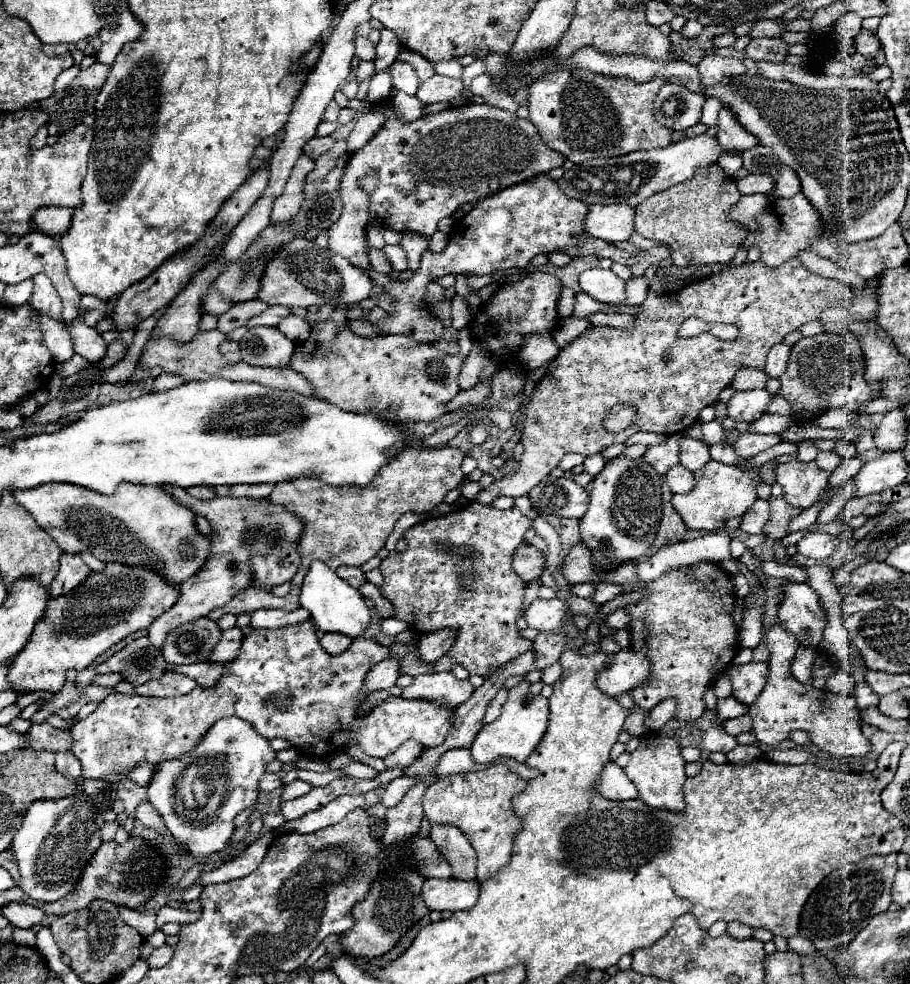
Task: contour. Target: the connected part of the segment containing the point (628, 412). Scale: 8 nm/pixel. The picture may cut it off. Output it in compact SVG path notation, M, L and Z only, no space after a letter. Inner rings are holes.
M619 404L619 406L615 406L615 408L609 412L609 416L605 418L605 428L607 428L609 432L617 432L617 430L623 430L625 426L629 426L633 420L635 420L633 408Z

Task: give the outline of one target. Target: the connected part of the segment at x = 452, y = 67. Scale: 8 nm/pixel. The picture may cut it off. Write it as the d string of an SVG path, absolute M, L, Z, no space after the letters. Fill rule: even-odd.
M455 60L433 62L435 74L451 78L461 78L463 67Z

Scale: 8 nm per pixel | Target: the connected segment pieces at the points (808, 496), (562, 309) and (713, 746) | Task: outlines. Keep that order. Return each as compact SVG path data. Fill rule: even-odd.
M797 459L781 464L775 470L777 484L783 488L783 498L795 508L809 508L817 496L827 488L829 472L821 470L815 461L801 462Z
M563 288L563 290L561 290L561 298L559 298L559 306L557 306L561 320L565 320L565 318L571 316L571 310L573 310L573 296L575 296L575 292L569 290L569 288Z
M715 720L715 724L705 732L705 738L703 738L703 748L707 752L731 752L733 748L737 746L737 740L735 736L729 736L721 730L721 720Z

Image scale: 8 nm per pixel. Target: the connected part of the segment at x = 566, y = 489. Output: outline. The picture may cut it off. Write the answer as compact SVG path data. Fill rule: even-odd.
M543 478L531 492L531 504L543 514L561 518L583 518L589 506L589 494L569 478Z

